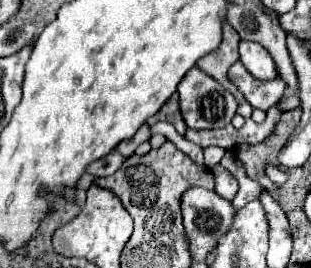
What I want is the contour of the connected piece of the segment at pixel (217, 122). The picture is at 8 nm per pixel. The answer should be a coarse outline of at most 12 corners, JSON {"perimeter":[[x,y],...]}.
{"perimeter":[[199,67],[177,93],[191,129],[225,127],[235,97]]}

